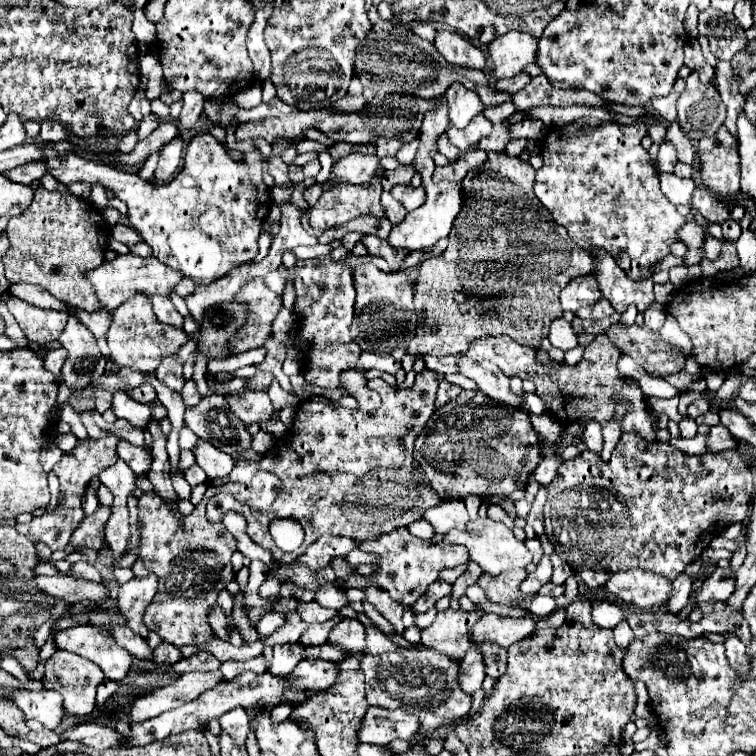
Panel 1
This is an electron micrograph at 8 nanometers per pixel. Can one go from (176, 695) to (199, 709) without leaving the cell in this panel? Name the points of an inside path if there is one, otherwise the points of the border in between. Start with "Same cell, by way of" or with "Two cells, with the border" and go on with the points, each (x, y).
Two cells, with the border (158, 716), (161, 716), (162, 713), (168, 710), (173, 710), (182, 707), (186, 703), (193, 702), (206, 690), (213, 688), (213, 685)

